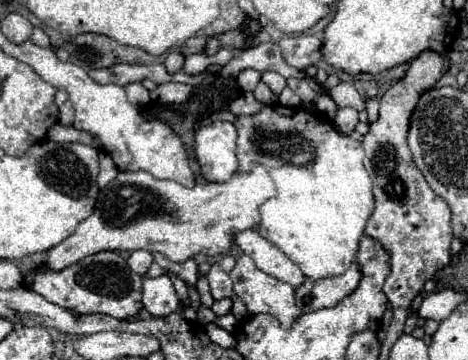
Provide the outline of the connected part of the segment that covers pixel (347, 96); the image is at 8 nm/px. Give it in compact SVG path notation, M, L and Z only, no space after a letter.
M341 82L341 84L337 84L335 88L331 88L327 92L335 100L337 106L351 106L359 112L365 110L365 100L359 96L359 92L355 90L355 86L351 82Z

